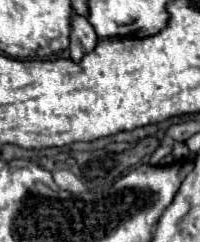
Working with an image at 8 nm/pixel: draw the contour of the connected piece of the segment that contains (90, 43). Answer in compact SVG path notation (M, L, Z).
M76 16L72 18L72 34L70 34L70 58L74 62L80 62L88 52L92 52L98 44L98 36L92 28L92 24L82 18Z

